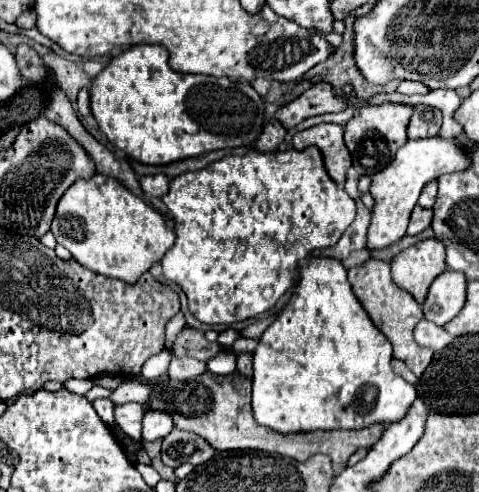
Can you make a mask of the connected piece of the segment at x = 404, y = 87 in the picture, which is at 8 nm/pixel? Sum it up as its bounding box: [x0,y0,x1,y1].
[397,80,429,96]

